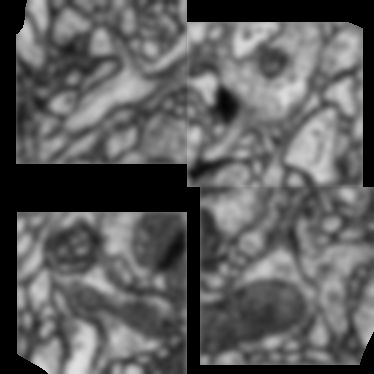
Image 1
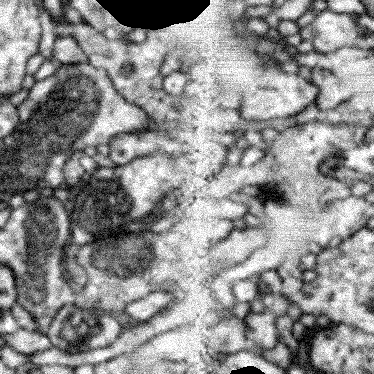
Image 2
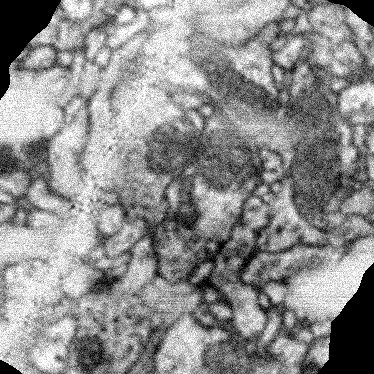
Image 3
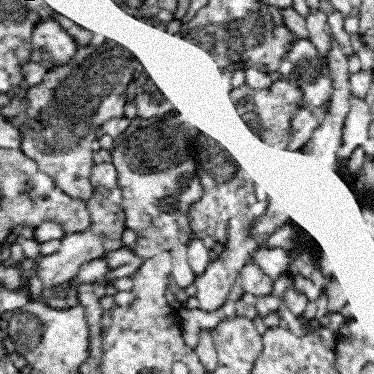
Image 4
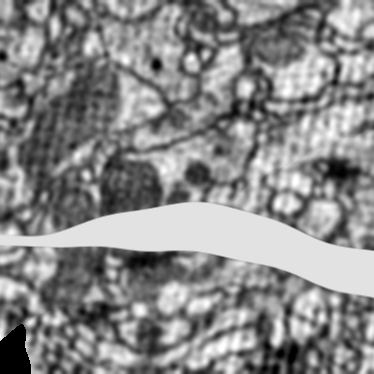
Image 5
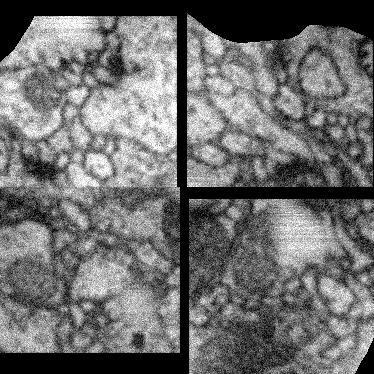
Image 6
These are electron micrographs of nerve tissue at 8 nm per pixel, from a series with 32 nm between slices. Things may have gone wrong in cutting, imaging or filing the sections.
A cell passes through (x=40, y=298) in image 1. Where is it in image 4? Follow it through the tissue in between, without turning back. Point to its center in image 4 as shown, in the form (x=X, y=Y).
(x=316, y=23)

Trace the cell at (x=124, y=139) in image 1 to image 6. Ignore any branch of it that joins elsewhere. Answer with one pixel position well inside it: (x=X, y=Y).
(x=213, y=154)

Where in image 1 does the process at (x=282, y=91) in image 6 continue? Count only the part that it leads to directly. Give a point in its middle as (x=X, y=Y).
(x=48, y=148)

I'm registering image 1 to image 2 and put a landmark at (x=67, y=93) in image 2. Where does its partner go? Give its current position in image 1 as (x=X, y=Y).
(x=280, y=316)

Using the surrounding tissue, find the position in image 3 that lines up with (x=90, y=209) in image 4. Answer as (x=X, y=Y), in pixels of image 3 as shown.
(x=251, y=255)

